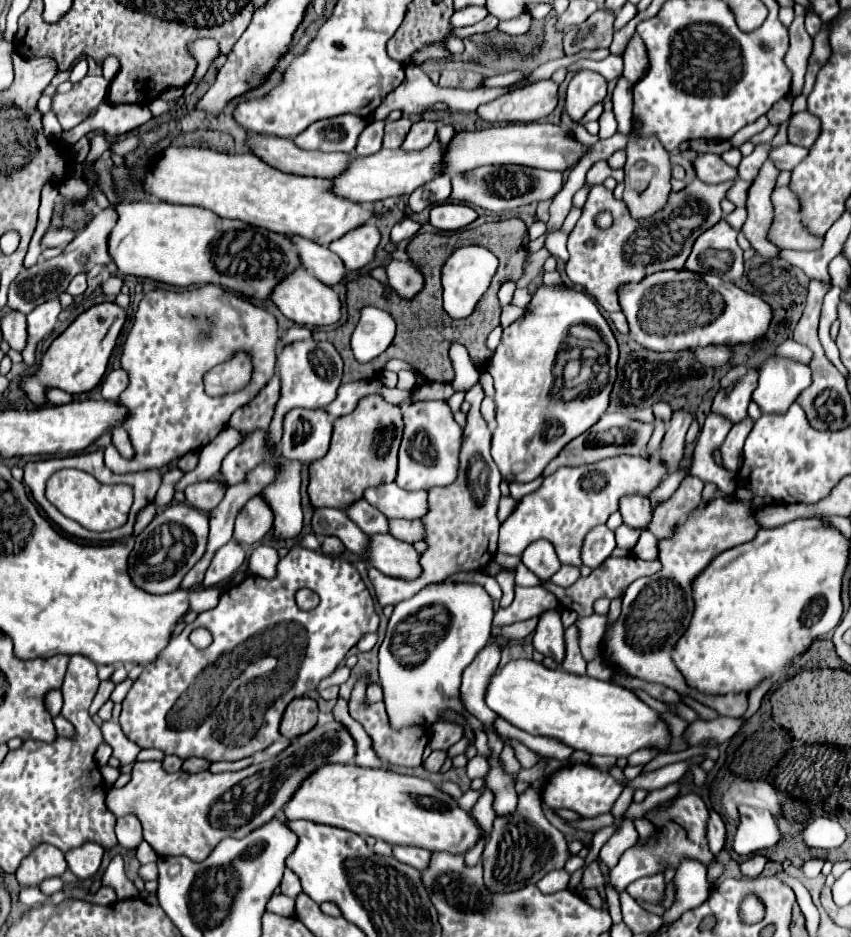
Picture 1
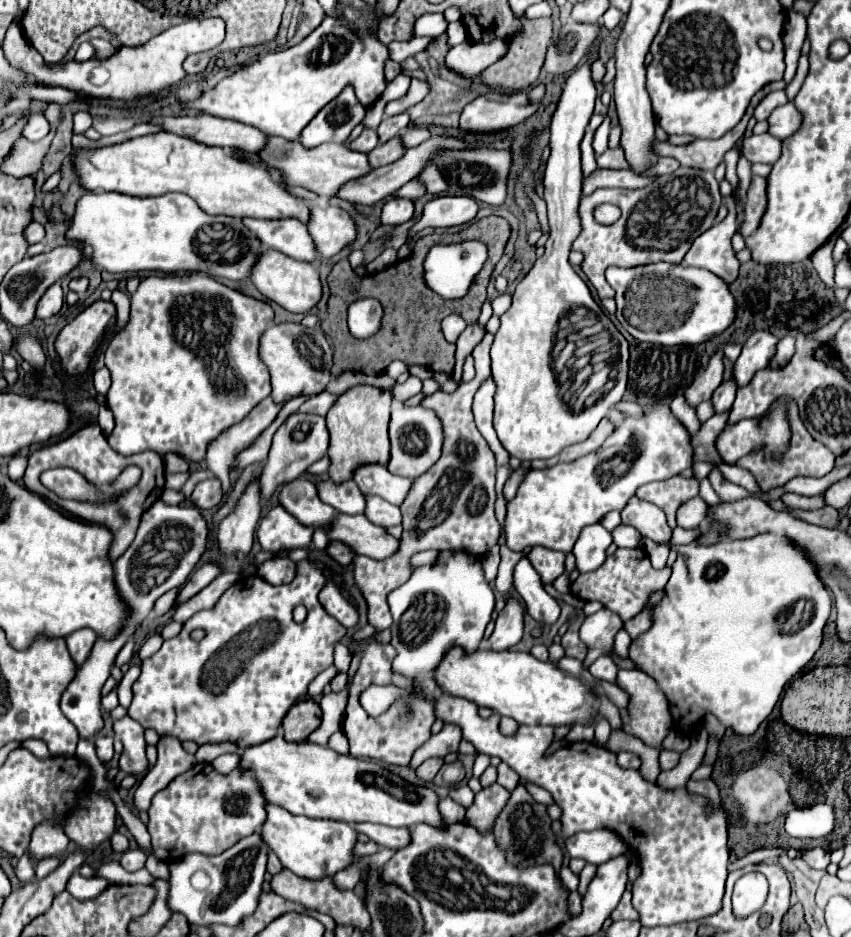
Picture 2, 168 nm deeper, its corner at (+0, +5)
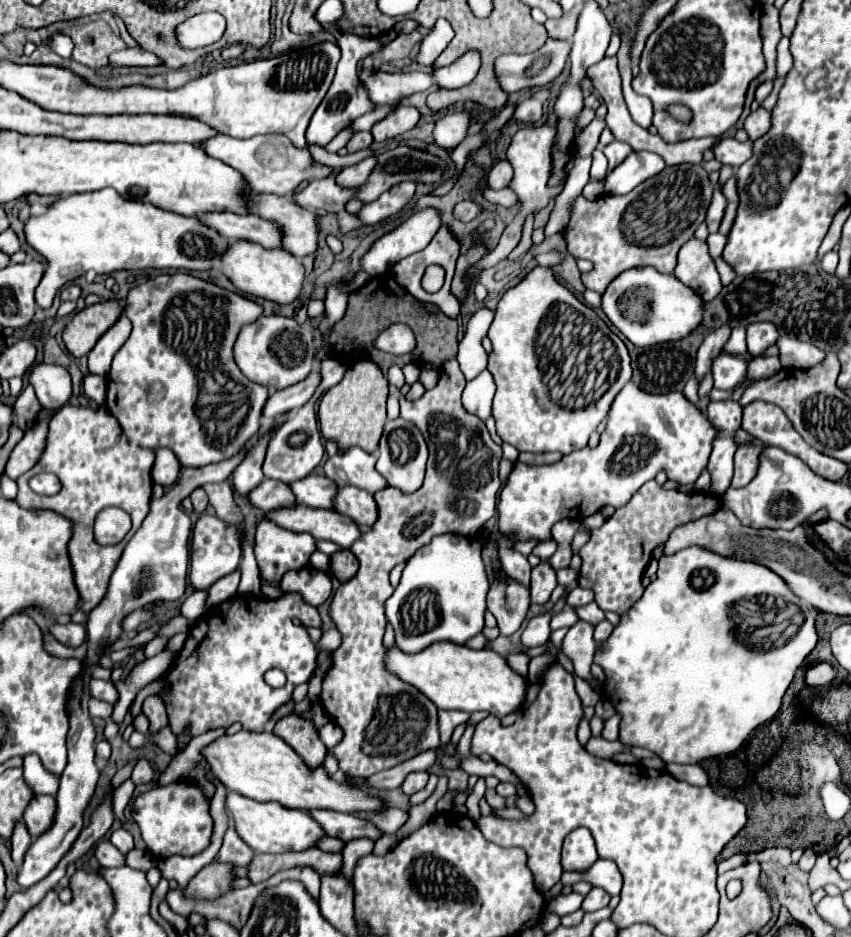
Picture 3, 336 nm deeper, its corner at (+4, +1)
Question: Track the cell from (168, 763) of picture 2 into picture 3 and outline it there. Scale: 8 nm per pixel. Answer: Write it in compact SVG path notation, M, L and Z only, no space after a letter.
M148 696L144 700L144 708L142 708L144 716L150 720L150 736L158 734L162 728L168 726L168 718L166 718L166 706L158 696Z

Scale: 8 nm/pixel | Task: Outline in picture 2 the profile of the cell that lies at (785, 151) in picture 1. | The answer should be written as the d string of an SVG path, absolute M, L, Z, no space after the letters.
M752 134L742 138L740 142L740 156L744 156L750 162L764 162L774 164L776 156L780 156L780 140L766 134Z

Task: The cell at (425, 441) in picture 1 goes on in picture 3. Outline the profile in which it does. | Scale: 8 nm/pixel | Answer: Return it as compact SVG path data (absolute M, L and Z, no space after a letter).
M404 418L388 420L384 426L384 434L380 438L378 462L376 462L376 470L388 480L388 484L394 488L400 488L402 492L418 490L424 480L426 460L428 460L428 446L424 442L422 432L416 428L416 424Z

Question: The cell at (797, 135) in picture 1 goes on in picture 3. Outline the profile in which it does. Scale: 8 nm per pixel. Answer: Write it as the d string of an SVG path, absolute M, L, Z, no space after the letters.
M758 108L756 112L750 112L744 122L744 130L748 132L750 140L764 136L764 132L768 132L770 128L770 120L772 120L772 112L766 108Z

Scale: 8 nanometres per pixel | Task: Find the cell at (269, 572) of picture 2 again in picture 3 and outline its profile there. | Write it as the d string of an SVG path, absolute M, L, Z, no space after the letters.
M308 566L296 572L286 572L280 580L280 590L298 592L308 604L320 606L332 596L332 582L326 572Z

